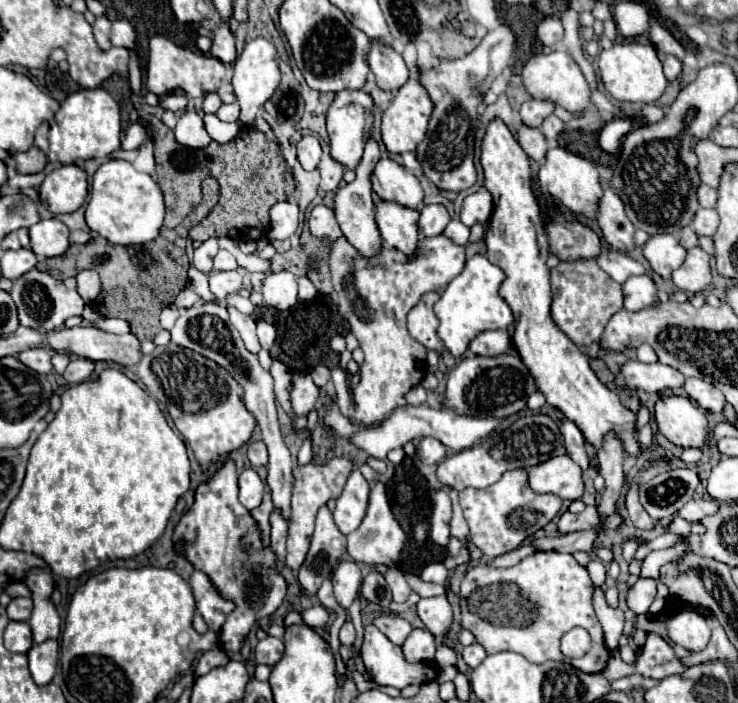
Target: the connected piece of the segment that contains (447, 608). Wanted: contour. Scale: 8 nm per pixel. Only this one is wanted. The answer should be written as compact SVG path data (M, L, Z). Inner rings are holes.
M436 596L436 598L420 598L416 604L416 612L424 624L424 628L436 638L446 640L450 628L452 628L452 606L448 602L448 596Z

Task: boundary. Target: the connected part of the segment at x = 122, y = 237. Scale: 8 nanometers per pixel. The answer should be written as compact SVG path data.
M126 160L104 162L92 180L90 202L86 206L86 224L110 244L130 246L152 242L164 224L162 190L154 178L138 172Z

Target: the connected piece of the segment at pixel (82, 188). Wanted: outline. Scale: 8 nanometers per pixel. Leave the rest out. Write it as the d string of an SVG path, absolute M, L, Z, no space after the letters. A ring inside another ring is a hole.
M60 166L52 170L40 184L40 200L52 214L66 214L78 210L88 196L86 172L76 166Z

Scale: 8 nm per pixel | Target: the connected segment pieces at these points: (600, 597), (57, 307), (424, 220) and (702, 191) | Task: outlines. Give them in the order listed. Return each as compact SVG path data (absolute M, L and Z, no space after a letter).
M596 588L594 590L594 610L596 610L596 616L604 628L604 640L606 640L606 646L610 650L616 650L618 648L618 640L622 636L622 630L624 630L624 612L622 610L614 610L606 604L604 600L604 590L602 588Z
M32 268L28 274L22 274L14 280L14 288L10 290L12 300L18 306L20 324L28 328L36 328L40 332L50 332L64 326L64 320L70 316L80 316L84 310L84 300L76 290L68 290L60 280L50 276L48 272L40 272Z
M430 204L420 210L420 234L422 236L438 236L450 222L450 214L442 204Z
M700 184L698 188L698 200L700 200L700 206L704 208L714 208L716 204L716 190L706 186L706 184Z

